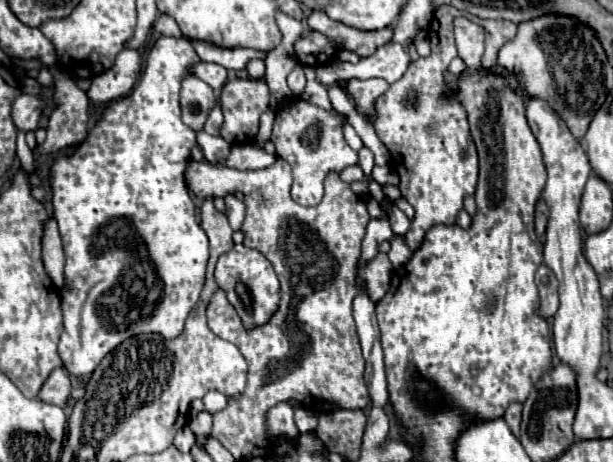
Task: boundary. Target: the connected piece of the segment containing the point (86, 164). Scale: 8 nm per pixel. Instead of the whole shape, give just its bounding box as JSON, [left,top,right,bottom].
[50,37,208,375]

